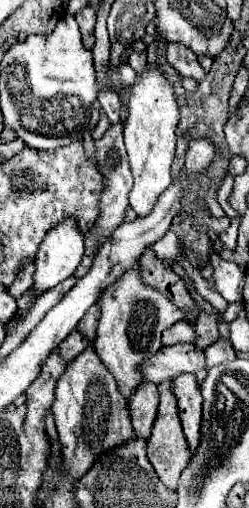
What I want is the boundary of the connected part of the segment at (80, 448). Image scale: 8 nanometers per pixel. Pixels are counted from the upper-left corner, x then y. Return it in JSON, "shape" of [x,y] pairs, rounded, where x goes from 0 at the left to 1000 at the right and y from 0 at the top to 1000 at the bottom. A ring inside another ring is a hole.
{"shape":[[[369,681],[265,720],[257,736],[225,756],[217,776],[225,783],[209,795],[209,815],[249,874],[265,929],[281,937],[337,937],[410,890],[466,882],[474,874],[506,874],[506,866],[538,858],[522,819],[506,807],[506,787],[474,772],[458,740],[410,717]]]}

